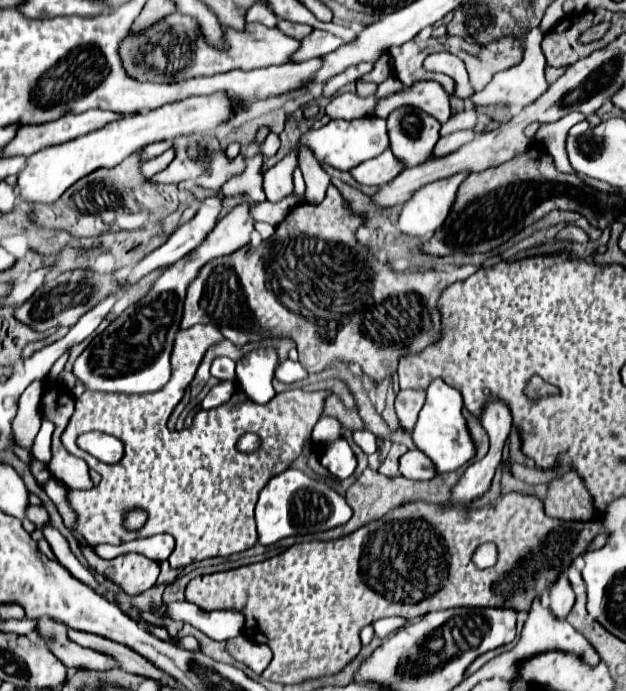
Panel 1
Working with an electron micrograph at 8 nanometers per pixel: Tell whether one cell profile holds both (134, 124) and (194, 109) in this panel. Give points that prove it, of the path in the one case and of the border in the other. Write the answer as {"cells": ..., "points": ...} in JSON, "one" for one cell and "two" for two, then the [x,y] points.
{"cells":"one","points":[[184,121]]}

